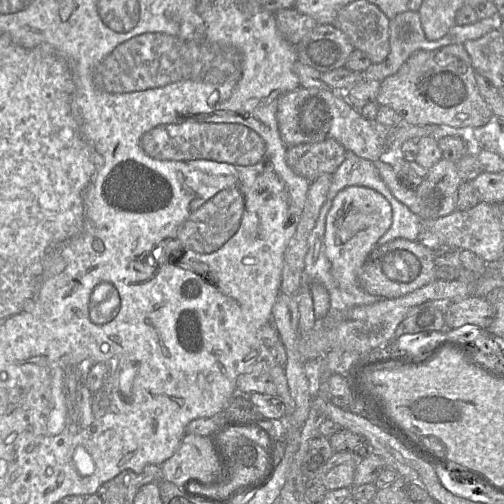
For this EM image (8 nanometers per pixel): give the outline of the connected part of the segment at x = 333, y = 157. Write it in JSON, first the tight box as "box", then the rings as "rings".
{"box":[286,140,347,183],"rings":[[[336,140],[288,147],[286,163],[297,175],[310,183],[323,174],[333,174],[346,158],[347,150]]]}

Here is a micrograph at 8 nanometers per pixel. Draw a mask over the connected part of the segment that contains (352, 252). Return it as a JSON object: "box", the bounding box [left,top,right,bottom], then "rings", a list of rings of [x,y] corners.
{"box":[325,186,392,289],"rings":[[[349,186],[334,197],[326,217],[325,254],[331,265],[331,274],[341,289],[358,285],[360,268],[391,225],[392,207],[389,201],[371,188]]]}

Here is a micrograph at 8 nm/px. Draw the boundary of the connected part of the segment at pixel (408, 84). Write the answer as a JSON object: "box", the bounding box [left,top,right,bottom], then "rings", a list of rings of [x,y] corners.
{"box":[376,44,493,131],"rings":[[[452,44],[436,50],[417,50],[397,73],[381,82],[376,102],[397,112],[408,125],[446,125],[471,131],[486,125],[493,112],[481,96],[476,71],[463,44]]]}

